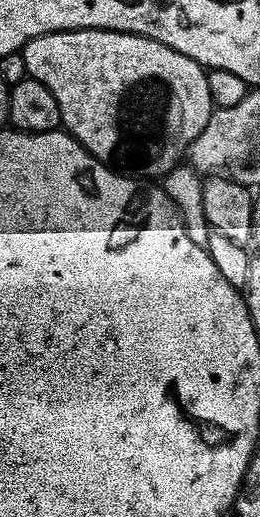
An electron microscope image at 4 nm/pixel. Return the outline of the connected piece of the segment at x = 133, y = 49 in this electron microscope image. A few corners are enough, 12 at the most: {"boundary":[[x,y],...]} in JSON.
{"boundary":[[59,30],[28,75],[98,162],[158,179],[213,107],[152,38]]}

